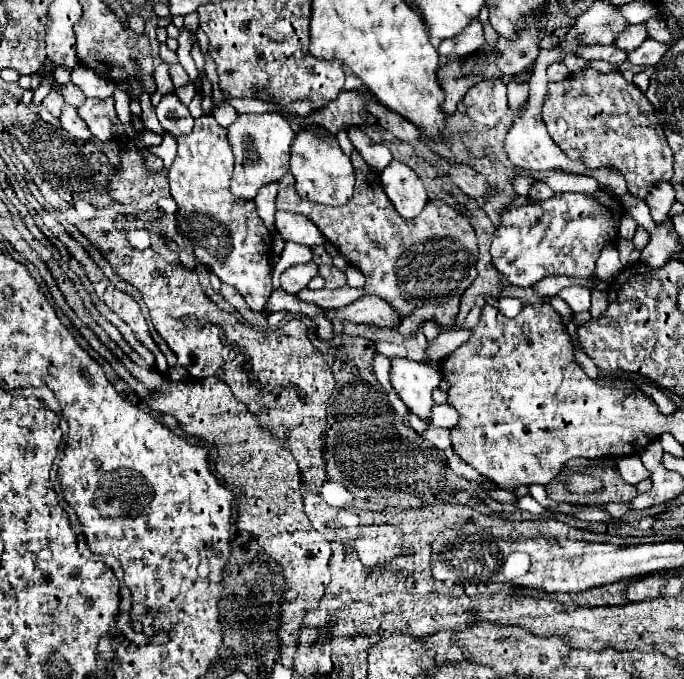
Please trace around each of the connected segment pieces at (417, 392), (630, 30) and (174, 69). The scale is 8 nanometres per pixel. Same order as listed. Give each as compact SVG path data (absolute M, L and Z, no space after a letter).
M397 357L391 359L391 383L407 409L419 419L431 423L431 407L435 405L431 393L441 383L439 371L429 365Z
M639 23L639 25L627 25L625 31L615 37L615 47L617 49L623 49L623 51L633 51L645 39L647 39L647 31L645 31L645 25L643 23Z
M171 65L171 79L175 87L183 87L189 83L189 75L185 73L185 69L181 65Z

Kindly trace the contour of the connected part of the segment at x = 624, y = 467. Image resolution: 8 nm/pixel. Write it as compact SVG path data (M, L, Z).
M629 455L629 457L621 457L617 461L617 471L621 473L621 477L631 483L637 485L643 479L649 479L651 473L645 469L645 465L641 463L641 459L637 455Z

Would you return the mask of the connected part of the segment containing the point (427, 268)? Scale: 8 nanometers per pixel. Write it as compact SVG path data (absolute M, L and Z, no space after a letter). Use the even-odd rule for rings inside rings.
M353 151L351 163L355 167L357 183L355 183L355 193L353 199L341 207L329 207L329 205L319 205L311 201L303 201L295 187L281 187L277 195L277 209L283 211L295 211L305 217L309 217L321 233L339 249L339 253L347 259L349 265L359 267L359 271L365 275L365 293L367 295L377 295L391 303L395 307L395 313L399 315L401 323L397 331L405 337L415 335L425 321L435 321L441 329L451 329L455 327L455 317L459 313L459 301L463 291L473 283L477 269L477 237L469 221L459 215L453 207L449 207L443 201L429 201L425 209L415 217L413 221L405 221L397 215L395 207L383 193L379 175L367 167L367 163L361 159L359 151Z

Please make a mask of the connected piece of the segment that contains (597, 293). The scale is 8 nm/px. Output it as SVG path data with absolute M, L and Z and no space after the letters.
M591 289L591 307L589 307L589 313L593 319L601 317L605 313L609 305L609 297L607 297L607 291L601 291L601 289Z

